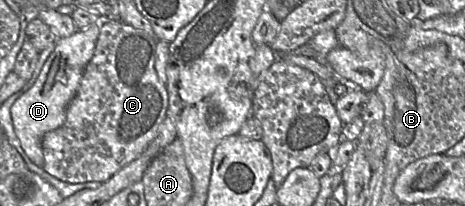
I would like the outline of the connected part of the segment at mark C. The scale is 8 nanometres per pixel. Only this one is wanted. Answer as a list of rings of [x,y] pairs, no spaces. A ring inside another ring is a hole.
[[[115,20],[100,21],[100,34],[96,42],[93,57],[85,67],[83,76],[80,81],[78,91],[70,102],[66,111],[66,120],[59,128],[49,131],[43,135],[42,149],[44,155],[43,169],[53,177],[67,183],[87,183],[100,182],[104,183],[114,174],[125,167],[127,164],[138,158],[146,149],[148,144],[155,138],[158,128],[167,117],[168,109],[168,92],[165,83],[162,83],[155,70],[156,46],[159,40],[150,36],[142,30],[136,29],[129,24]]]

